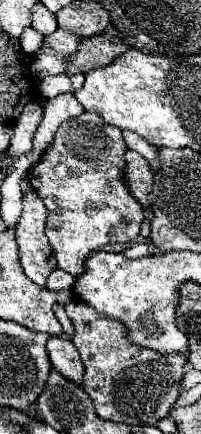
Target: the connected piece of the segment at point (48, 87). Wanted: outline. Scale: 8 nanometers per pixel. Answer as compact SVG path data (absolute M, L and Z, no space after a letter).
M61 74L61 76L47 76L37 84L39 92L43 96L57 96L63 92L71 92L71 82L69 76Z

